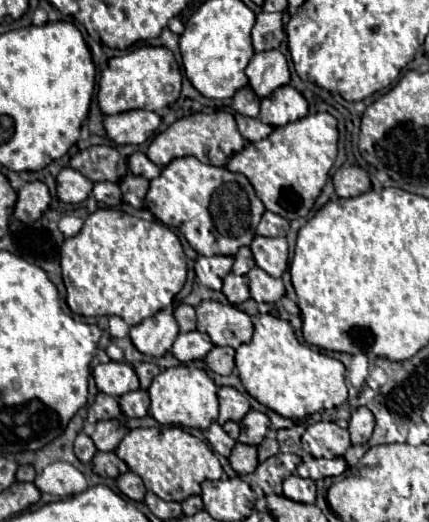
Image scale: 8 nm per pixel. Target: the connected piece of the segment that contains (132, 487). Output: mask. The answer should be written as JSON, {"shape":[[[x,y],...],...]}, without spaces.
{"shape":[[[127,471],[127,473],[119,475],[117,485],[119,485],[121,493],[127,495],[129,499],[133,499],[133,501],[143,501],[143,497],[145,497],[145,493],[147,493],[141,477],[139,477],[137,473],[133,473],[133,471]]]}

